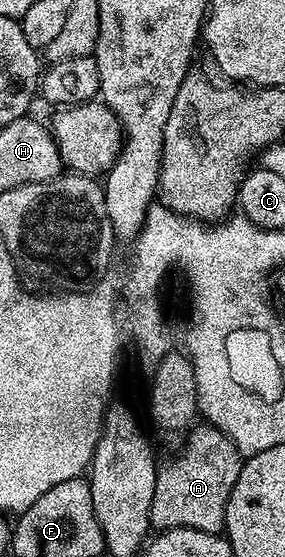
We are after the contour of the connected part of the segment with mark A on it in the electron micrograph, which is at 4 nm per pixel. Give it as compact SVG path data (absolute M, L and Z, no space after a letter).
M193 425L186 437L188 443L184 446L184 455L177 462L157 469L154 500L150 508L151 525L157 531L185 526L219 534L224 529L230 492L234 492L234 484L238 484L242 456L236 451L236 445L215 426Z

